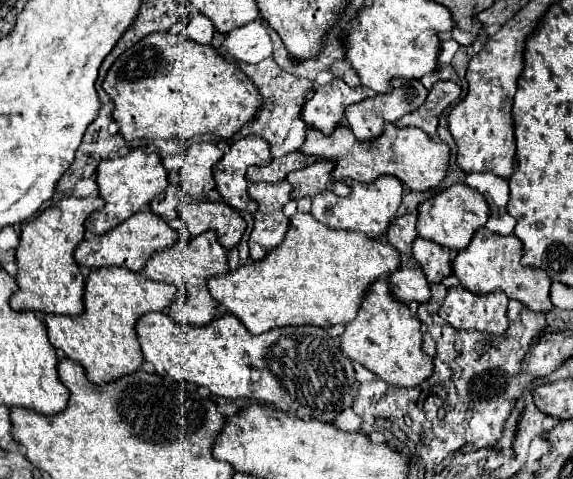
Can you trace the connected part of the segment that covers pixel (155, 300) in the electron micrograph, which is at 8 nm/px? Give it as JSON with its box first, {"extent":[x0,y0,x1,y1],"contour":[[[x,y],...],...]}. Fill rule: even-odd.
{"extent":[46,268,178,384],"contour":[[[98,268],[88,274],[84,292],[84,314],[80,316],[46,316],[50,344],[64,352],[66,358],[84,366],[90,382],[106,384],[140,370],[144,356],[136,338],[136,322],[148,312],[160,312],[178,298],[178,288],[144,278],[140,272],[126,268]]]}

